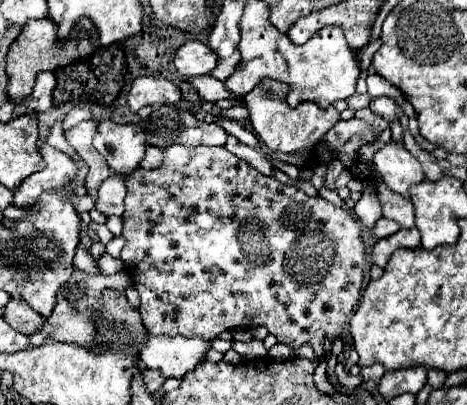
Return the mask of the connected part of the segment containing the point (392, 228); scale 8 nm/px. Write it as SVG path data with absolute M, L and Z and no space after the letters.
M380 218L380 220L376 222L376 226L374 226L370 232L372 232L374 238L380 240L380 238L386 238L386 236L398 232L398 230L400 230L400 224L398 224L398 222L392 222L392 220L384 220L384 218Z

